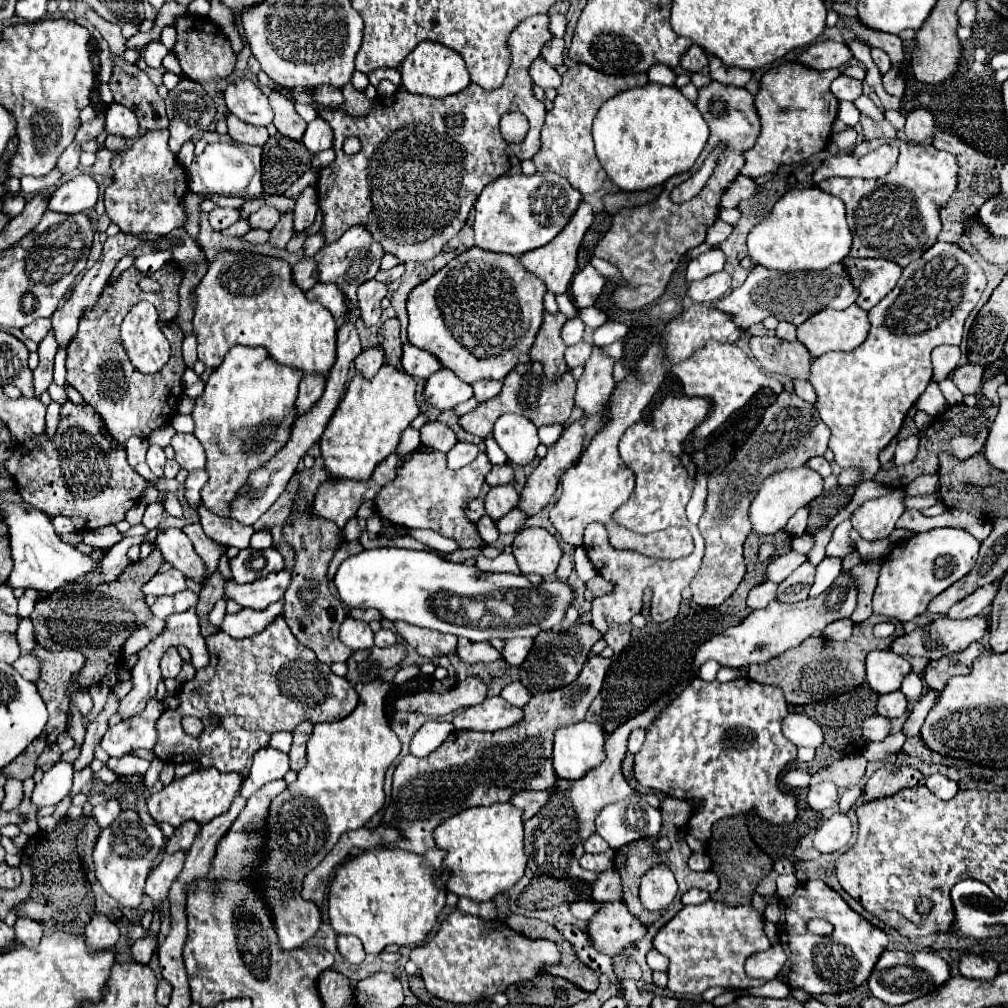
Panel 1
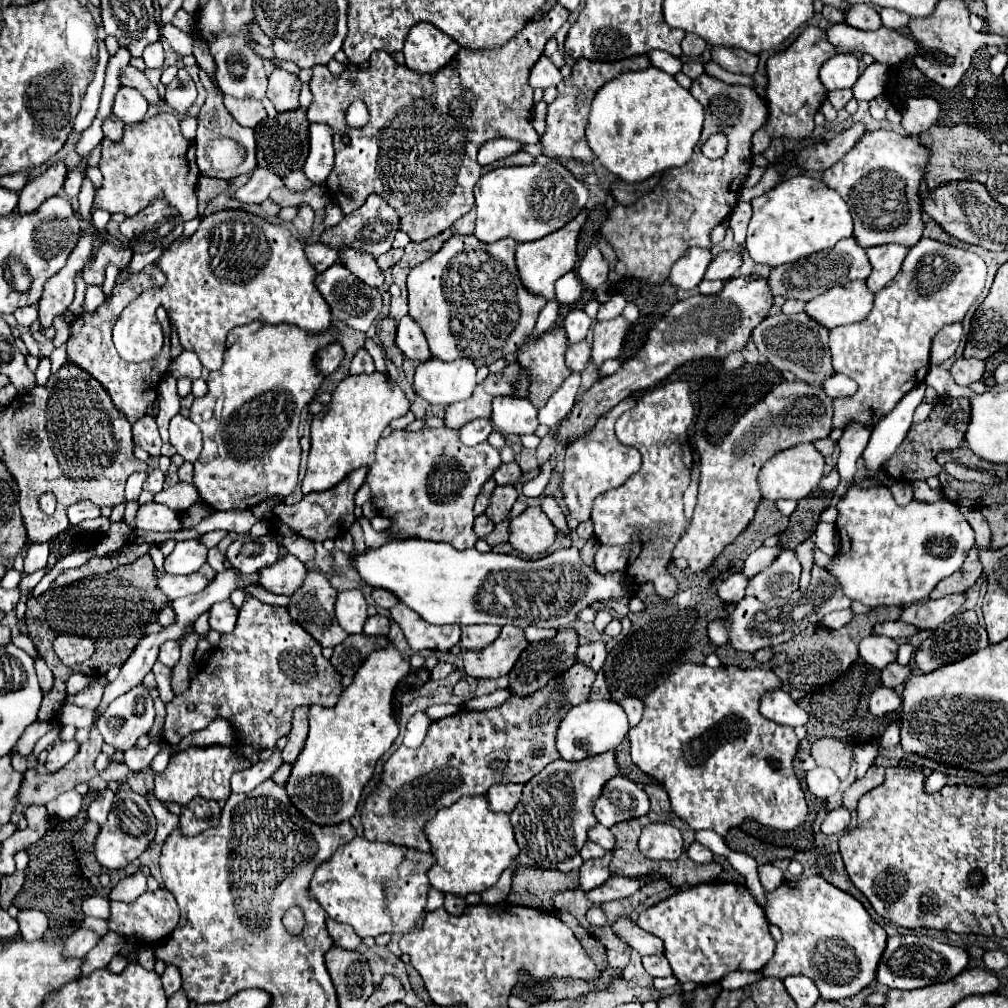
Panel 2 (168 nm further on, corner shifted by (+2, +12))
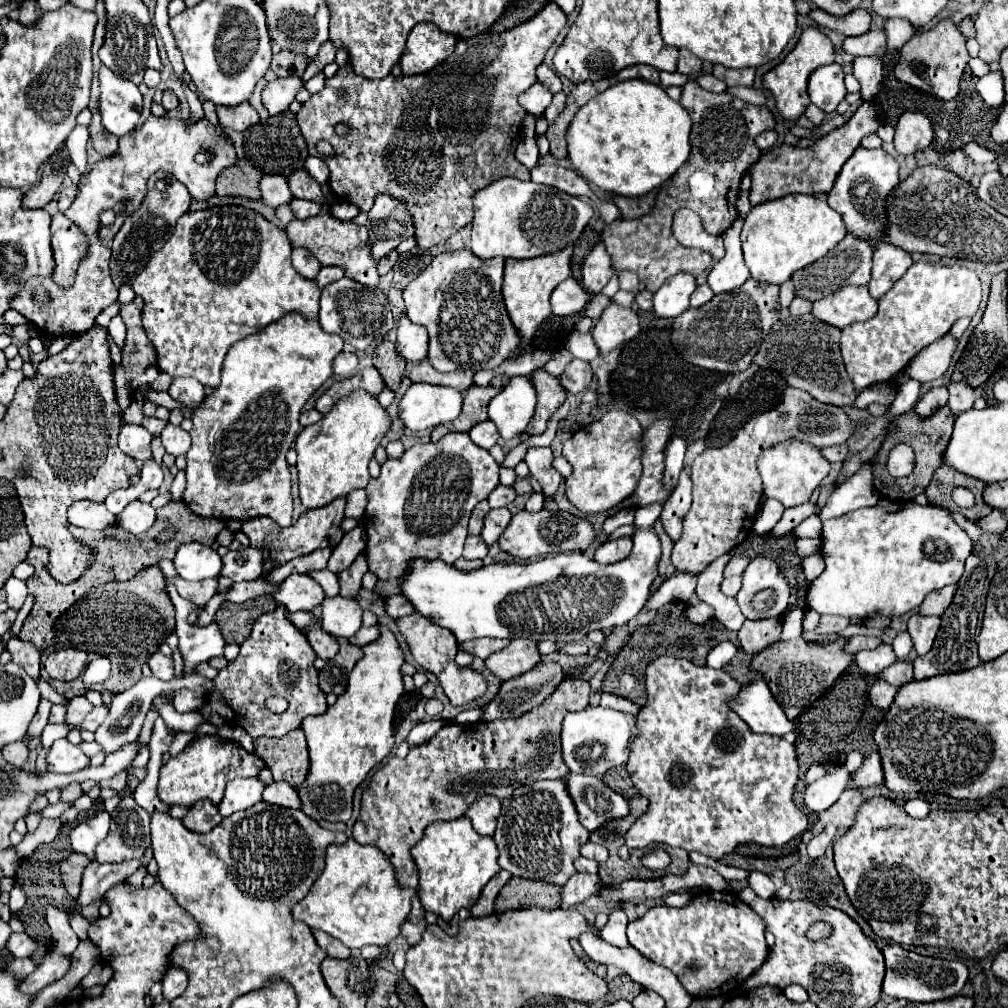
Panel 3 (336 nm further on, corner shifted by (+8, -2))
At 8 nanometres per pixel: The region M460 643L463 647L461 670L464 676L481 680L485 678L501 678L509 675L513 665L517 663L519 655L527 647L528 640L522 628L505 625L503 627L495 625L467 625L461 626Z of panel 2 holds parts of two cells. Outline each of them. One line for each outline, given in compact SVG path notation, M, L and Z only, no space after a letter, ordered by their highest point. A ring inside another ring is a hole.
M467 625L461 626L460 643L464 651L479 651L492 644L502 630L495 625Z
M505 625L499 637L479 651L463 651L461 670L464 676L481 680L509 675L528 640L522 628Z

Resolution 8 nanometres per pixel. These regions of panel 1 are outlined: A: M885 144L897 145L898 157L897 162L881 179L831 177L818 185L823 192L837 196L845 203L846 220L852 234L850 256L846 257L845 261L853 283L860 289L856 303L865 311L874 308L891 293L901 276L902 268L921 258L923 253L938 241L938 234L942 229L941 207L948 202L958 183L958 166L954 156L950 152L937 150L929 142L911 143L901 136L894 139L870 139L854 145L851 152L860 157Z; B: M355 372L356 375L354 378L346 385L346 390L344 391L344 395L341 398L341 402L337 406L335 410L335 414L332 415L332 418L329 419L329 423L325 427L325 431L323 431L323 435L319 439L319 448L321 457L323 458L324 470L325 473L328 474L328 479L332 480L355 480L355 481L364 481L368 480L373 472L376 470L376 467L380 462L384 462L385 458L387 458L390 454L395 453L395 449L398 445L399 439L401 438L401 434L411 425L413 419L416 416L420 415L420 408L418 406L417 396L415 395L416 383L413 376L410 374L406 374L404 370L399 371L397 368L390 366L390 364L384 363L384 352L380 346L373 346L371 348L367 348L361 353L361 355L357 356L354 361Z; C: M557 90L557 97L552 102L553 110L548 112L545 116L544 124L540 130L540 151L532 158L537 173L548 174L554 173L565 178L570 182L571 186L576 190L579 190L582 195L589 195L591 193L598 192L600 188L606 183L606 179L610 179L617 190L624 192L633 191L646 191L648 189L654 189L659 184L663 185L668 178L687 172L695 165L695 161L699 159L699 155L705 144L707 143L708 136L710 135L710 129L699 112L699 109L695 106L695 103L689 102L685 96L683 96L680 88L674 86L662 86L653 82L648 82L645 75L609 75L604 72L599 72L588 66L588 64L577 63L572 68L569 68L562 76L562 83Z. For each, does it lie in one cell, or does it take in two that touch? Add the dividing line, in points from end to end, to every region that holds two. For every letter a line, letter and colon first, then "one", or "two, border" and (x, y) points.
A: two, border (850, 256), (855, 258), (883, 257), (896, 261), (902, 267)
B: two, border (383, 362), (370, 379), (363, 378), (359, 374), (356, 375)
C: two, border (648, 82), (612, 95), (598, 109), (591, 122), (595, 154), (608, 178)

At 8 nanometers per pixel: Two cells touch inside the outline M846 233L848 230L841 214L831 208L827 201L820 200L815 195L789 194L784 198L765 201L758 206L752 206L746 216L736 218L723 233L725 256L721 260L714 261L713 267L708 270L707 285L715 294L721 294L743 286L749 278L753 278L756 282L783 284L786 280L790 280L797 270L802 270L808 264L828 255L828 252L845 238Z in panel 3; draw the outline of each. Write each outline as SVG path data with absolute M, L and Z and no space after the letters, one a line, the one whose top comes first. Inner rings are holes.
M789 194L752 206L743 223L740 241L750 278L779 285L790 280L797 270L828 255L848 233L839 212L827 201L807 194Z
M743 217L736 218L722 235L725 256L721 260L714 261L713 267L708 270L706 281L715 294L729 292L743 286L750 278L740 241L743 224Z

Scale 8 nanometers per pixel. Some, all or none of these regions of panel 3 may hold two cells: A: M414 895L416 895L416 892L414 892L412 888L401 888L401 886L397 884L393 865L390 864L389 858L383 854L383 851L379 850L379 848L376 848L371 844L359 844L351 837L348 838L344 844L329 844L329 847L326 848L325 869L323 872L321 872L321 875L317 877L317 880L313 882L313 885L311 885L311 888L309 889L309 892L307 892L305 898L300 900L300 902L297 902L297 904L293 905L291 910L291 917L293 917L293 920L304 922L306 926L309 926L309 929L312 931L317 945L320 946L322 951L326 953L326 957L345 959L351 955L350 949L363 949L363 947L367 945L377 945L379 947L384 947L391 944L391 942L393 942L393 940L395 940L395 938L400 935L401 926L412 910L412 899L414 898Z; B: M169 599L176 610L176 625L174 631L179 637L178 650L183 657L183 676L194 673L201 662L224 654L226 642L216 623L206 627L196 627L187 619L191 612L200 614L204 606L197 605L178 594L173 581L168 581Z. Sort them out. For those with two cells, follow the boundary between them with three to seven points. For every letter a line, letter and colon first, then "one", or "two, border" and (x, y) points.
A: two, border (311, 930), (318, 928), (325, 931), (340, 940), (349, 949)
B: one

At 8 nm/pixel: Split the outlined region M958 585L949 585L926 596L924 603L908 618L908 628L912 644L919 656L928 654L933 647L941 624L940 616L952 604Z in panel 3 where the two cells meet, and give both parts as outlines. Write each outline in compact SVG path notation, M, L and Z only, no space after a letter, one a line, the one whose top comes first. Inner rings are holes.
M949 585L940 591L933 591L926 596L924 603L916 610L921 616L942 616L948 606L952 604L953 596L958 585Z
M917 611L908 618L908 628L912 644L919 656L928 654L933 647L937 631L941 624L939 616L921 616Z

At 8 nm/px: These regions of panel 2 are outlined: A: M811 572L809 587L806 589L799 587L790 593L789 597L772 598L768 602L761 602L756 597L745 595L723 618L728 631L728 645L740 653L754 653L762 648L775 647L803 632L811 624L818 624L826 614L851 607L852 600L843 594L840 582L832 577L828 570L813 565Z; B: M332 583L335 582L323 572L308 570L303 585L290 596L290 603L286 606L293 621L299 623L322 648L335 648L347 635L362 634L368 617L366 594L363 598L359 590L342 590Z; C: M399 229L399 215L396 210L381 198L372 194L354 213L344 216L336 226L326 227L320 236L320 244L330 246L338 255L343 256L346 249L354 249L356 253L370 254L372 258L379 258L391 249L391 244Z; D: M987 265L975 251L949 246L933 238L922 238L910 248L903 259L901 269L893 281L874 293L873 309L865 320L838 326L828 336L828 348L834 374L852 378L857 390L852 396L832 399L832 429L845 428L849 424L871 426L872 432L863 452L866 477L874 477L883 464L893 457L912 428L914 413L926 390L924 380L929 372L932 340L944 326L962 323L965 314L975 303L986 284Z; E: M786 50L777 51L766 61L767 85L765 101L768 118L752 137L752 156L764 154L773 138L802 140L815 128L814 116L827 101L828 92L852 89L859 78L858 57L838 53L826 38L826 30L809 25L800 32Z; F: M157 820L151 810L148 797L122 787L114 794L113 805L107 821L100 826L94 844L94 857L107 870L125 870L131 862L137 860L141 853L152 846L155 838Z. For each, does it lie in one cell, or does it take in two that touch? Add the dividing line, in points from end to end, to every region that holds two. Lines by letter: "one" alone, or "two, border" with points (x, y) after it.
A: one
B: two, border (339, 589), (334, 602), (334, 612), (338, 624), (347, 634)
C: one
D: two, border (923, 383), (915, 385), (905, 393), (893, 408), (872, 427)
E: two, border (838, 53), (831, 57), (818, 72), (821, 84), (828, 91)
F: one

